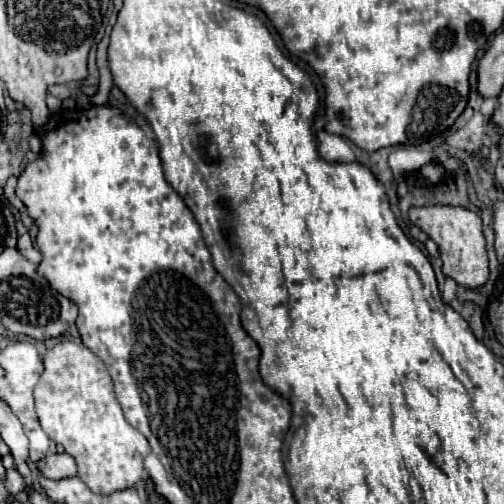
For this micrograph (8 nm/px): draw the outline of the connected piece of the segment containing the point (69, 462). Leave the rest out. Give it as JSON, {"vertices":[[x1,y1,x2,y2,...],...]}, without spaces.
{"vertices":[[49,453,41,463,39,471,49,479,65,479,77,475,77,463,69,453]]}

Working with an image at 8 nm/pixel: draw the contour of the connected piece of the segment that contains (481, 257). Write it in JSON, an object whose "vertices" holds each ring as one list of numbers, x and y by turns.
{"vertices":[[431,205,431,207,411,207,409,219,421,231,425,231,437,245,443,259,443,273,455,279,459,285,477,289,489,279,489,257,485,249,485,235,481,217,463,207,451,205]]}

